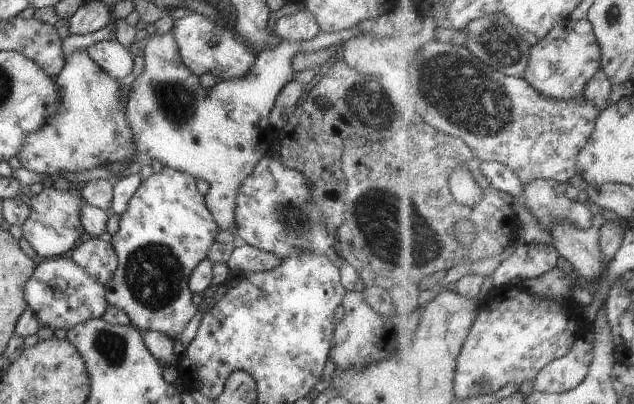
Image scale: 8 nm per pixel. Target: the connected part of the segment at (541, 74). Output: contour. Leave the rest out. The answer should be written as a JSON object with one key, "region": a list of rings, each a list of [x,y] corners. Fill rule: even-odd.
{"region":[[[563,18],[543,42],[531,47],[528,68],[523,78],[539,94],[547,98],[553,98],[557,102],[573,100],[584,96],[587,84],[595,80],[597,72],[601,72],[602,60],[601,46],[595,36],[593,24],[588,18],[584,20]]]}

